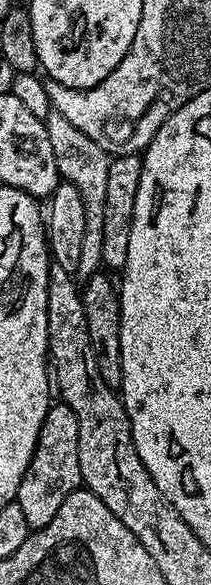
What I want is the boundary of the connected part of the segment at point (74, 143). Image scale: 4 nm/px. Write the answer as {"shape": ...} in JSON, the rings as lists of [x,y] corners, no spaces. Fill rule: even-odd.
{"shape":[[[52,112],[43,119],[43,124],[50,136],[50,148],[54,148],[56,174],[63,181],[74,184],[78,192],[82,192],[82,204],[86,208],[86,232],[82,239],[75,277],[83,280],[97,273],[102,266],[102,212],[106,208],[106,172],[110,156],[102,148],[98,148],[98,144],[94,144],[94,140],[90,140],[86,132],[78,132],[78,128],[74,128],[74,124],[66,120],[66,116]]]}

